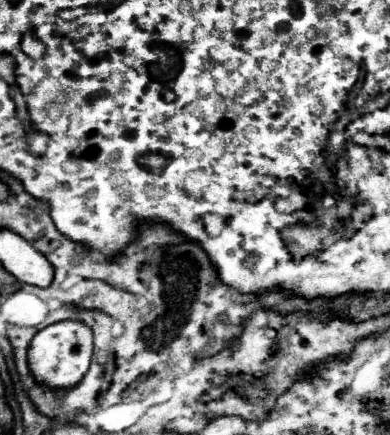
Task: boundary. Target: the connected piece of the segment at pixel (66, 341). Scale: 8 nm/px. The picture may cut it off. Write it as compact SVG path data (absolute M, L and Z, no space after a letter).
M60 320L56 324L50 324L50 326L38 330L32 340L32 346L28 350L28 362L30 362L30 370L32 370L34 378L38 378L38 382L46 382L50 388L76 386L82 380L82 376L86 374L90 360L92 360L92 330L80 320Z

